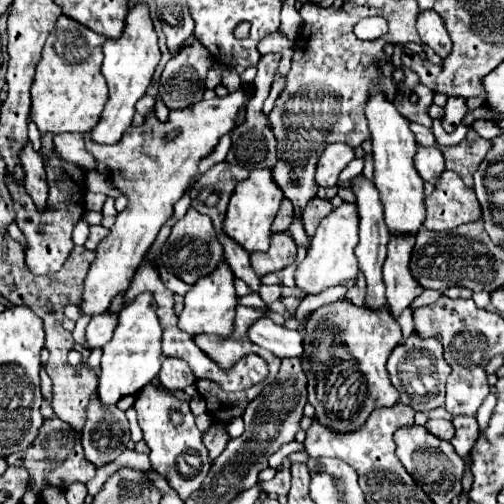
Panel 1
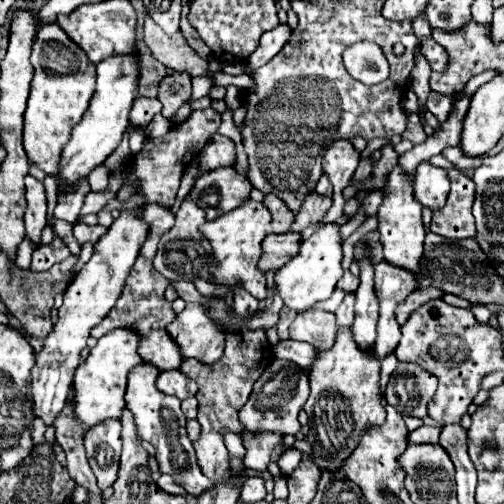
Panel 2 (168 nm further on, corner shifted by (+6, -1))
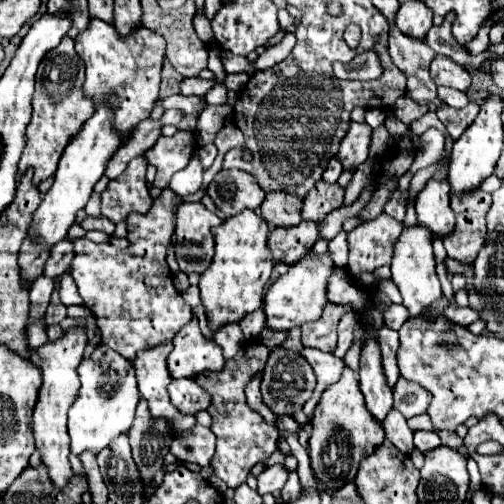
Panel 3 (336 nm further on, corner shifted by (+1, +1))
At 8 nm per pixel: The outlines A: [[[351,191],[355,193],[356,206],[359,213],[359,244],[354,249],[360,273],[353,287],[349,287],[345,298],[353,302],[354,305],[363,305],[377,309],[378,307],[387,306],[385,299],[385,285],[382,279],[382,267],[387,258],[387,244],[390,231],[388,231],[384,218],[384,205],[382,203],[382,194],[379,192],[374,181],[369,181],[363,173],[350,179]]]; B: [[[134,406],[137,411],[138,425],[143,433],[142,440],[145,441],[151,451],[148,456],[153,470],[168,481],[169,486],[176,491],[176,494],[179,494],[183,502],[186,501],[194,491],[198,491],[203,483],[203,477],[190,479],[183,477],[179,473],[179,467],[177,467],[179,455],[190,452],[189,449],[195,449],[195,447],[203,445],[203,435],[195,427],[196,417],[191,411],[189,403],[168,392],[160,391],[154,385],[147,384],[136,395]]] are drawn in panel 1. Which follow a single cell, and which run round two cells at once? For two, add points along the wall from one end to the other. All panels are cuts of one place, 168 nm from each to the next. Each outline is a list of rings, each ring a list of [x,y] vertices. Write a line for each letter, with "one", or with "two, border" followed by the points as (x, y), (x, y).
A: two, border (360, 272), (364, 275), (365, 280), (365, 303)
B: one

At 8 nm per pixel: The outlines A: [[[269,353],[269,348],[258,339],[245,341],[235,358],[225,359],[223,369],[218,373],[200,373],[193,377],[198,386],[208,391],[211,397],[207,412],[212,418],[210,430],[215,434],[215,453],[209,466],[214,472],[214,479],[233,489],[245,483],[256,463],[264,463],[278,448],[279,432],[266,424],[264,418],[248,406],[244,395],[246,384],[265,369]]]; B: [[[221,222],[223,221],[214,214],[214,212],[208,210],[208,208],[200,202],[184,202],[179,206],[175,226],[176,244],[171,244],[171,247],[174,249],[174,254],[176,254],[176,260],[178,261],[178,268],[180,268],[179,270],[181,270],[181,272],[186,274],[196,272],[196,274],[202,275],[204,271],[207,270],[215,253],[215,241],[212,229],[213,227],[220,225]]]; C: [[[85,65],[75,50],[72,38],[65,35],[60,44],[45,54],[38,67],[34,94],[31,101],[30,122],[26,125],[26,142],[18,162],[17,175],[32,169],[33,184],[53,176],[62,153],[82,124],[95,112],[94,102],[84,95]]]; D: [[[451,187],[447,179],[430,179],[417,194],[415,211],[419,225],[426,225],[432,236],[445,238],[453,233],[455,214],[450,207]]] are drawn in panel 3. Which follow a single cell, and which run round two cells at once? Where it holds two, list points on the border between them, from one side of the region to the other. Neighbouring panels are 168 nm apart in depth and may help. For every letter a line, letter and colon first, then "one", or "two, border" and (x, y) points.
A: one
B: one
C: one
D: one

